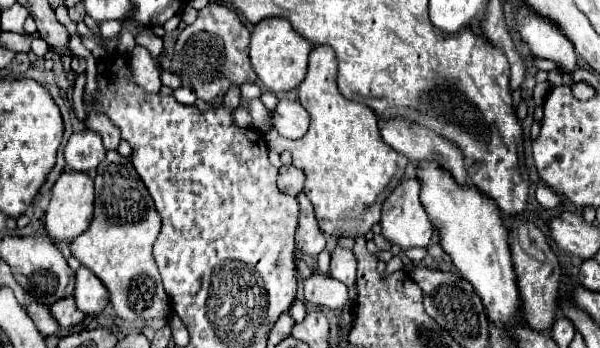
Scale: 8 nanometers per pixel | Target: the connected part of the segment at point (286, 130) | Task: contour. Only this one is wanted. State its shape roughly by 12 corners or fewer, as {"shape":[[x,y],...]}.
{"shape":[[282,99],[272,113],[286,139],[308,131],[308,113],[298,101]]}

